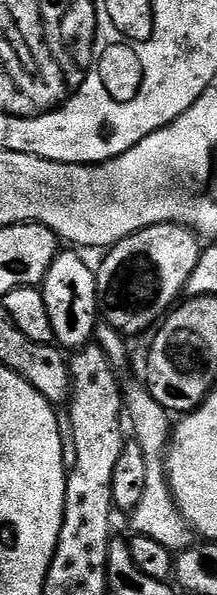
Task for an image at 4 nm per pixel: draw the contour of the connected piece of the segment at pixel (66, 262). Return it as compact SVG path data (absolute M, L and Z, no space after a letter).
M75 250L60 251L41 285L45 306L49 310L49 322L53 322L54 343L63 350L78 350L92 343L100 315L96 273L78 255L82 256Z

